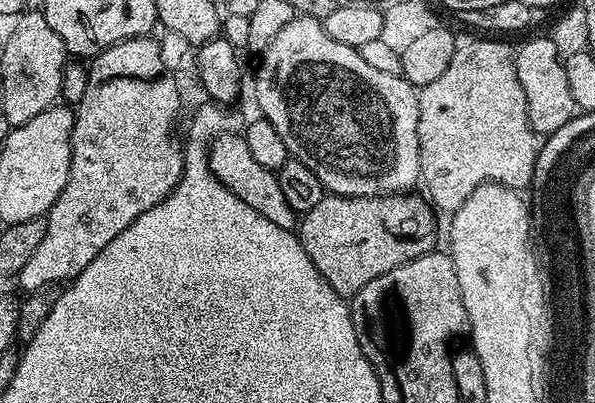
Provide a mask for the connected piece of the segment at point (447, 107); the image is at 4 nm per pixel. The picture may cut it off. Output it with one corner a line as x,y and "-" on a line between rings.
488,38
492,40
470,40
467,44
459,43
454,50
452,62
448,62
448,70
436,78
436,82
428,82
418,92
418,149
420,150
420,184
423,189
429,184
478,184
489,180
499,180
505,184
522,184
535,179
536,166
538,160
538,140
539,137
532,130
528,122
528,110
524,102
524,92
520,90
520,82
516,74
514,58
516,55
515,45
505,44
505,39

